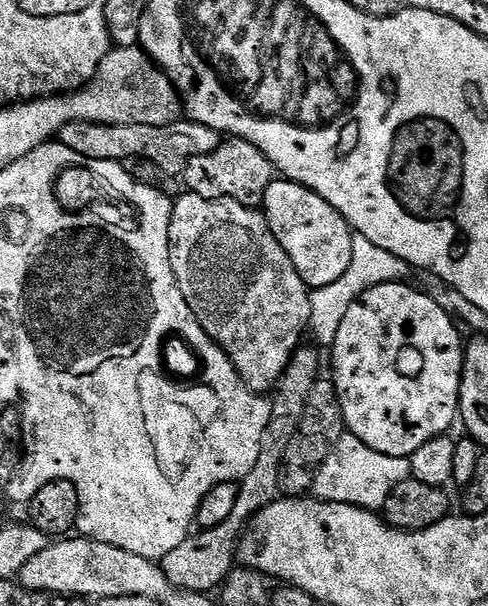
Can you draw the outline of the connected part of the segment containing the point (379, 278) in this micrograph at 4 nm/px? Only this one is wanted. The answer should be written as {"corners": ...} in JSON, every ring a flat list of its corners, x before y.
{"corners":[[355,237,352,264,348,266,348,272,344,272,344,276,340,276,340,280,336,280,336,284,328,284,311,293,309,329,312,334,314,330,315,336,320,341,326,342,326,344,334,343,336,332,340,332,340,324,344,320,344,316,348,316,348,308,357,298,380,284,403,281,407,277,406,273,408,273,407,264,404,260,400,260,400,256,392,256,392,252,388,252,384,248,376,248,376,244,372,244,372,240]]}

